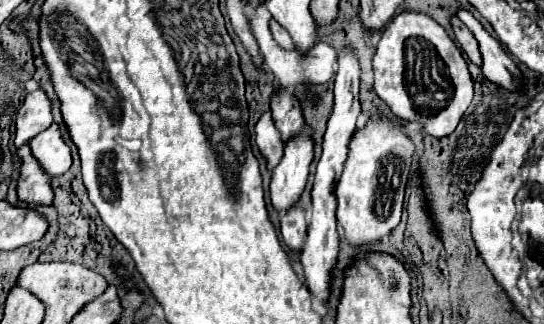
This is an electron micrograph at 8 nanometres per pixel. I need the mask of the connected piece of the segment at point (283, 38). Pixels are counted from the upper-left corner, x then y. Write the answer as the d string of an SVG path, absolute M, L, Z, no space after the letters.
M276 19L270 21L270 31L272 31L274 41L276 41L282 49L292 51L292 39L290 39L290 35L284 31L284 27L280 27L280 23L276 23Z

